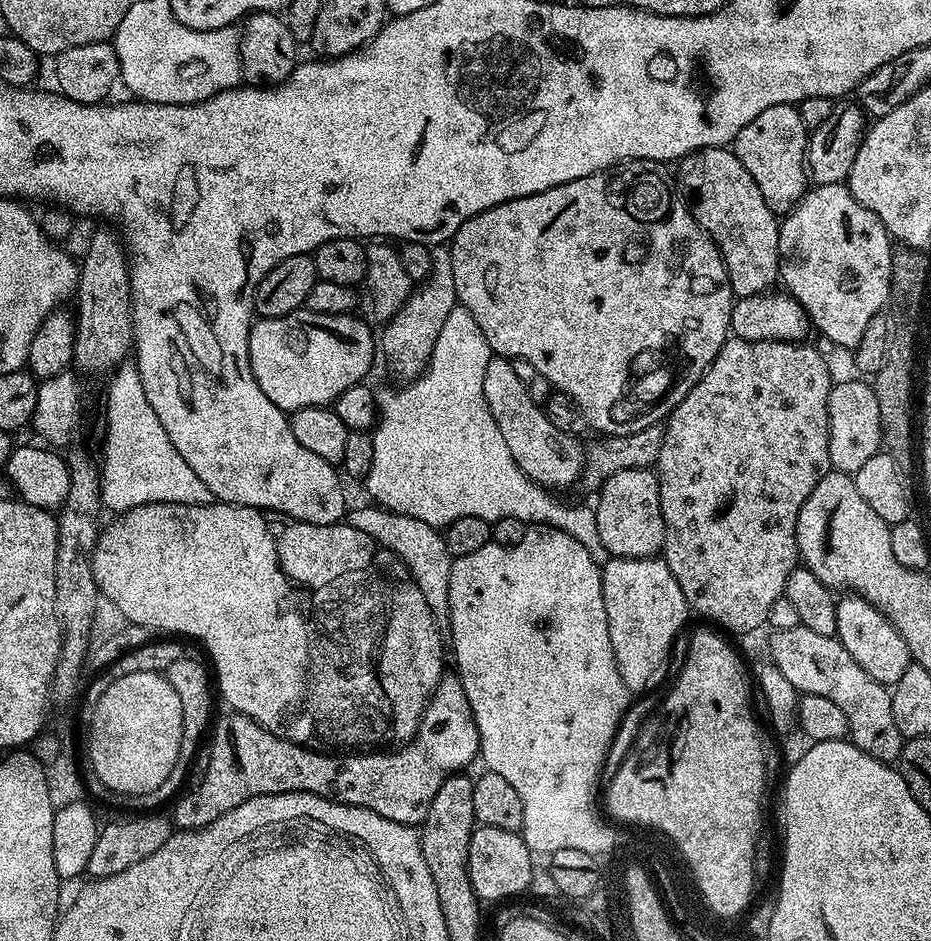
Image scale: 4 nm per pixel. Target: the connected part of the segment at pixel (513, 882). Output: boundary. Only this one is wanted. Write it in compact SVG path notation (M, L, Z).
M476 826L470 838L469 878L470 886L480 902L508 900L519 892L527 893L531 882L534 854L526 846L520 832L498 830L498 826Z

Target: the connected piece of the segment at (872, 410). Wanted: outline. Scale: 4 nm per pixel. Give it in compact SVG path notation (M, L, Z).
M867 379L864 380L844 380L841 384L839 381L833 383L830 390L830 462L832 468L838 472L854 474L882 448L882 423L878 401L871 383Z

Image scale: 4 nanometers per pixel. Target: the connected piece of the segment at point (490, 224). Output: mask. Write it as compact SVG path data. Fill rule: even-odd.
M630 160L623 164L616 165L615 168L606 172L596 172L592 176L578 178L574 182L566 182L562 186L554 186L550 190L542 190L538 194L530 194L526 198L502 202L498 206L494 206L485 212L479 212L474 218L467 220L466 223L456 231L456 235L453 236L450 241L454 290L456 291L459 307L470 310L470 318L474 318L474 322L478 322L478 330L482 330L482 334L486 334L486 342L492 348L493 353L505 358L511 358L516 362L525 360L538 375L545 376L562 395L569 396L569 398L580 407L580 412L588 419L589 426L592 427L594 431L600 432L596 434L603 434L605 437L634 434L638 430L646 430L650 426L667 421L668 415L670 415L682 402L682 398L686 398L686 394L690 394L690 390L699 382L702 378L702 374L706 374L710 362L714 362L718 350L722 350L724 343L730 339L734 293L730 286L730 278L728 277L728 271L724 265L724 260L720 256L720 251L716 249L715 242L700 229L700 225L697 224L696 219L692 217L692 213L688 211L688 206L685 204L683 196L677 194L673 189L673 193L668 189L668 172L664 168L667 167L658 160Z

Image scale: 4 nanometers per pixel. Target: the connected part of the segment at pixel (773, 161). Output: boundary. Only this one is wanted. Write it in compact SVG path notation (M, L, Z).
M775 104L770 110L762 110L750 126L742 126L734 141L736 156L746 166L750 178L754 178L766 206L777 218L783 218L791 212L796 203L804 197L810 188L810 177L806 167L808 155L808 137L810 130L802 122L802 114L795 104Z

